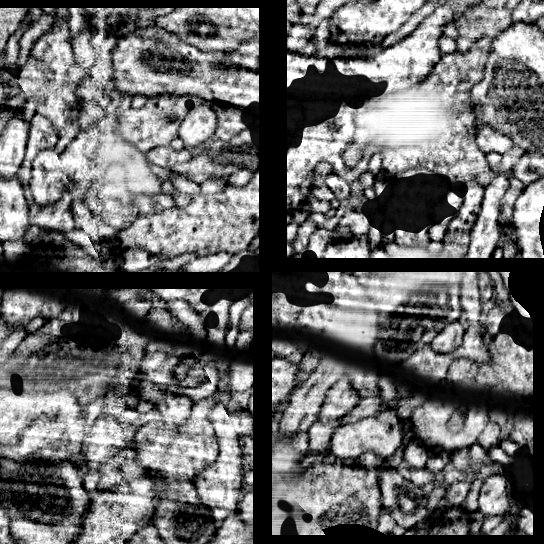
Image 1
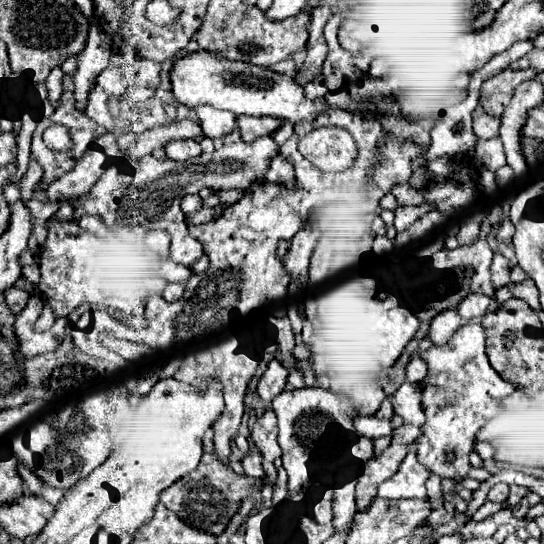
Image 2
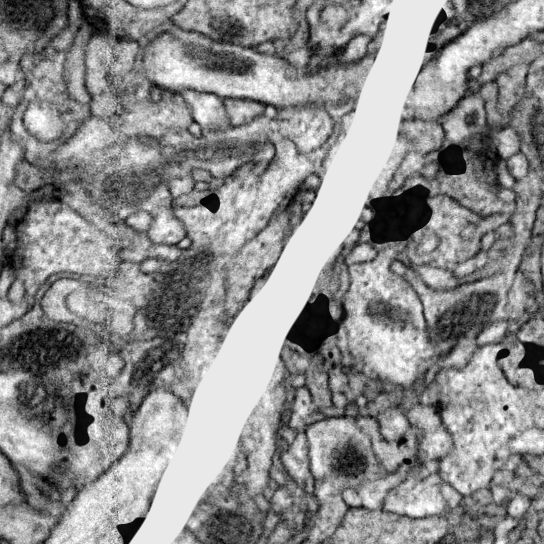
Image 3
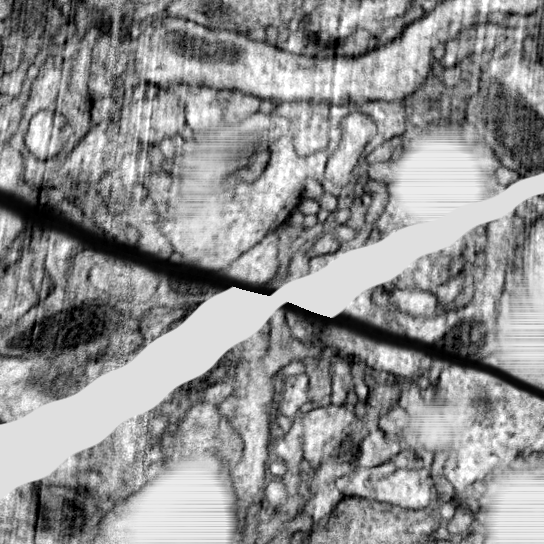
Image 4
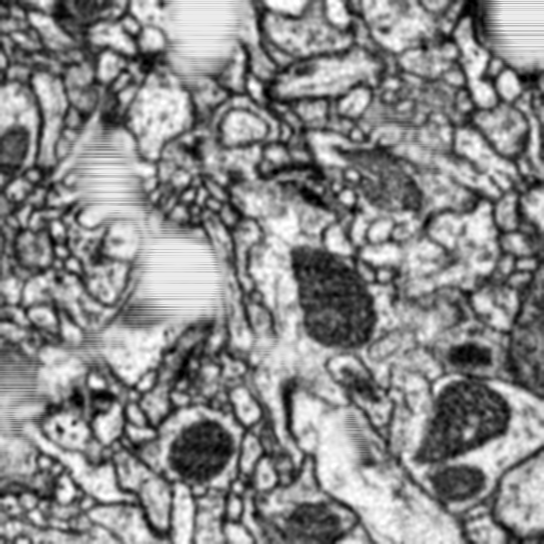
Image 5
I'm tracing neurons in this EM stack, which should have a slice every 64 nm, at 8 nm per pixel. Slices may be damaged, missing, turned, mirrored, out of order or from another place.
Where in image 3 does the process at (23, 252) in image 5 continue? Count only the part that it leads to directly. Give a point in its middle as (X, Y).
(503, 233)

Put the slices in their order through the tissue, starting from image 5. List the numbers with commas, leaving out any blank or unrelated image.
5, 2, 3, 4, 1

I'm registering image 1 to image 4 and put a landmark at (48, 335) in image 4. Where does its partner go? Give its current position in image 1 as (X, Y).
(46, 364)

